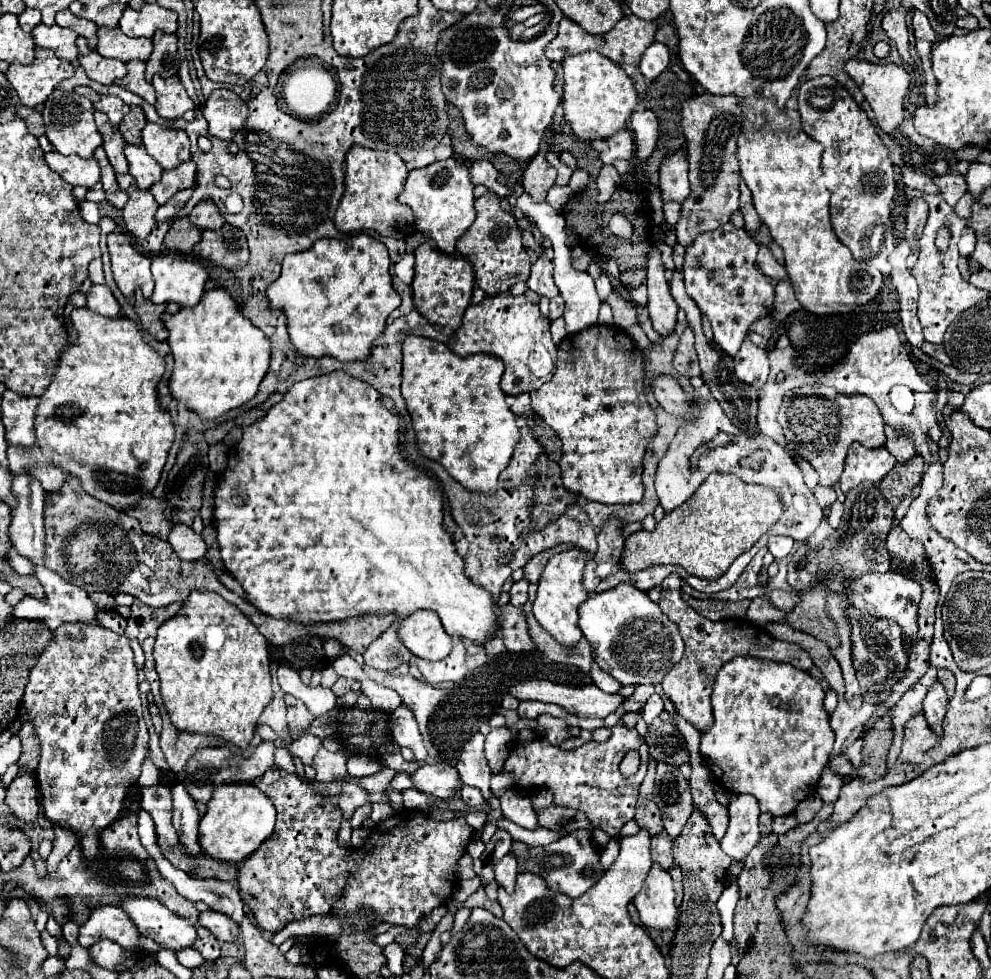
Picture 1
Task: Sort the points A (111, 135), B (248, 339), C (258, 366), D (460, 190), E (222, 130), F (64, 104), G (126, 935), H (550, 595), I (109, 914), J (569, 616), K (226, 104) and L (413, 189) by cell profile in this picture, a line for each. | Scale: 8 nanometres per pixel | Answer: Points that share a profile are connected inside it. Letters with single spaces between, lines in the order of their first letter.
A
B C
D L
E K
F
G I
H J

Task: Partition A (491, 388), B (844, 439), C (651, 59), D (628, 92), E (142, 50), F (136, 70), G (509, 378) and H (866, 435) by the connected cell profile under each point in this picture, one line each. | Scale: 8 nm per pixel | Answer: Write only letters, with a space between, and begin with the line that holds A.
A
B H
C
D
E
F
G

